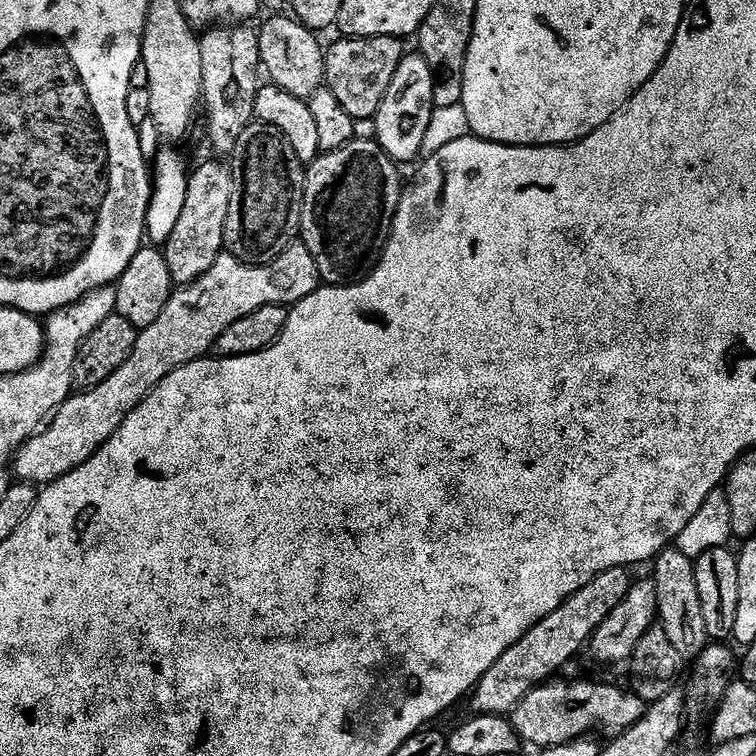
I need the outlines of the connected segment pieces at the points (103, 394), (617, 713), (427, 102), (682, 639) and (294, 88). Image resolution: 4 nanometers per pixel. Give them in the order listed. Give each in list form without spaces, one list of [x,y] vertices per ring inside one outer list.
[[[293,242],[278,259],[269,264],[243,264],[238,258],[222,254],[214,262],[214,266],[206,270],[206,274],[202,274],[192,284],[176,290],[172,297],[169,295],[163,301],[158,318],[149,328],[143,329],[137,335],[130,358],[126,358],[126,362],[118,366],[118,370],[114,370],[114,374],[110,374],[110,378],[106,378],[102,386],[80,390],[69,396],[67,402],[56,411],[46,427],[17,450],[14,461],[15,479],[25,484],[47,486],[58,478],[70,474],[75,468],[86,463],[102,445],[107,444],[115,432],[120,431],[122,422],[126,422],[130,413],[171,372],[195,360],[205,359],[215,349],[218,338],[222,338],[222,333],[230,326],[234,326],[238,318],[246,318],[246,314],[254,314],[254,310],[262,306],[297,304],[299,300],[305,300],[307,296],[314,294],[321,284],[318,262],[314,262],[314,254],[306,250],[303,242]]]
[[[564,678],[553,679],[551,682],[539,684],[537,688],[530,690],[530,694],[526,694],[526,698],[522,698],[522,702],[518,702],[516,709],[510,714],[514,730],[525,745],[533,744],[537,750],[543,750],[568,744],[572,740],[587,737],[589,734],[596,734],[592,732],[601,732],[606,736],[605,738],[618,737],[624,731],[630,730],[644,716],[645,702],[631,690],[624,689],[623,692],[622,689],[615,688],[612,684],[595,684],[592,680],[560,679]]]
[[[405,54],[402,58],[402,62],[398,62],[398,70],[394,70],[394,78],[390,82],[390,86],[386,90],[386,94],[382,98],[382,106],[377,110],[374,117],[376,121],[376,143],[382,146],[382,150],[388,155],[392,160],[395,160],[397,164],[401,166],[407,166],[412,159],[417,159],[420,156],[420,151],[422,150],[422,138],[426,138],[426,126],[430,126],[430,118],[432,117],[432,110],[434,104],[434,88],[435,88],[435,78],[432,74],[432,69],[427,65],[426,58],[419,54]]]
[[[669,546],[656,557],[656,569],[650,573],[650,579],[657,588],[657,610],[659,612],[658,624],[666,630],[670,642],[684,656],[685,661],[695,661],[702,654],[710,641],[706,630],[706,617],[702,615],[702,598],[698,598],[698,578],[696,566],[686,554],[682,554]]]
[[[272,14],[264,25],[259,25],[260,63],[275,87],[294,94],[299,100],[309,100],[324,83],[325,45],[320,45],[321,37],[305,24],[299,24],[291,15]]]

